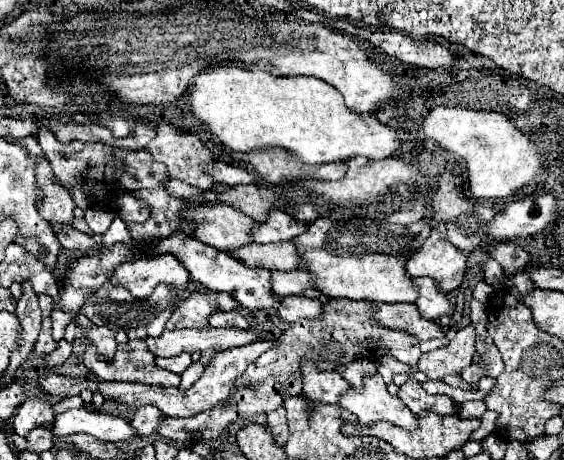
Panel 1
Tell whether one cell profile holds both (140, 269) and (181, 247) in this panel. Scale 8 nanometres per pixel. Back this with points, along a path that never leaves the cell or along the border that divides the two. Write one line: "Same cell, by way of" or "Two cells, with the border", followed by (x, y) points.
Two cells, with the border (153, 256), (173, 254), (189, 271), (192, 282)

